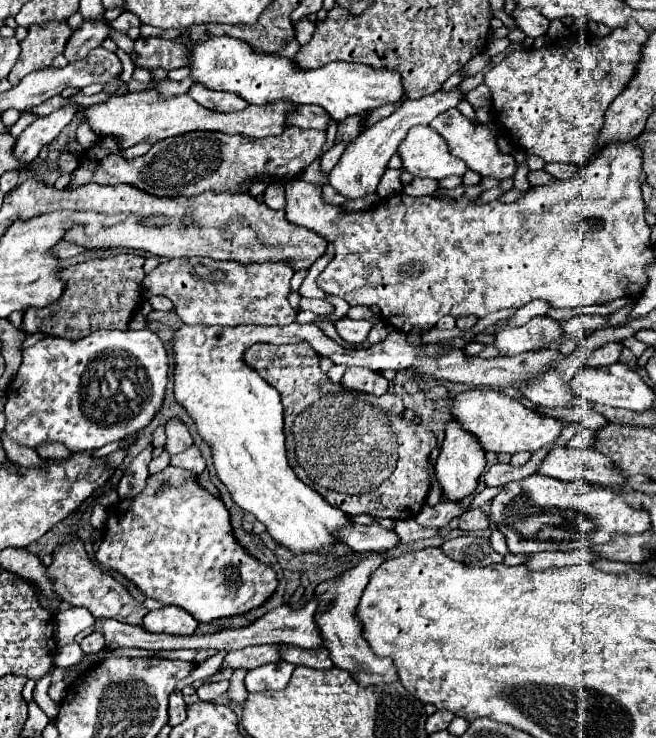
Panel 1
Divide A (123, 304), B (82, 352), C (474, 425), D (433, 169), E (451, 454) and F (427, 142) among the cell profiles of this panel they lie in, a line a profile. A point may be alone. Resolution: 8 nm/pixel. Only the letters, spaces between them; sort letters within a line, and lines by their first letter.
A
B
C
D F
E

